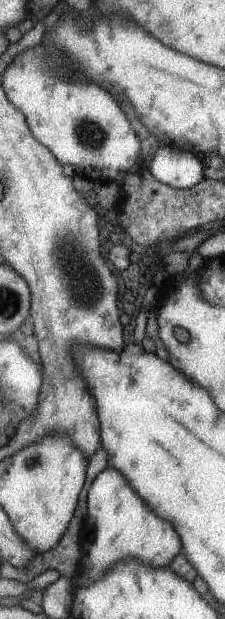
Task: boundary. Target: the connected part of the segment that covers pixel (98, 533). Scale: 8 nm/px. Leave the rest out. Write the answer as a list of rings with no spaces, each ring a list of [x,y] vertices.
[[[104,468],[100,471],[92,481],[87,491],[87,514],[83,527],[80,530],[81,541],[80,546],[80,561],[79,571],[80,575],[90,582],[103,577],[109,566],[121,560],[128,560],[130,557],[135,558],[138,562],[157,568],[164,568],[175,557],[176,553],[180,551],[180,539],[174,531],[174,527],[168,521],[158,519],[142,501],[140,497],[128,487],[126,479],[114,471],[114,469]]]

